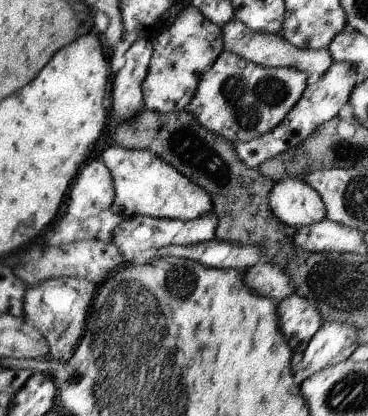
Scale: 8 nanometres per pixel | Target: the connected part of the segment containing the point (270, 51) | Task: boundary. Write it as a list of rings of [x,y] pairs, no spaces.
[[[232,20],[222,26],[224,50],[240,55],[244,60],[252,61],[265,67],[292,67],[306,74],[324,74],[334,64],[331,51],[321,49],[303,49],[294,46],[283,36],[272,33],[253,31],[243,22]]]

